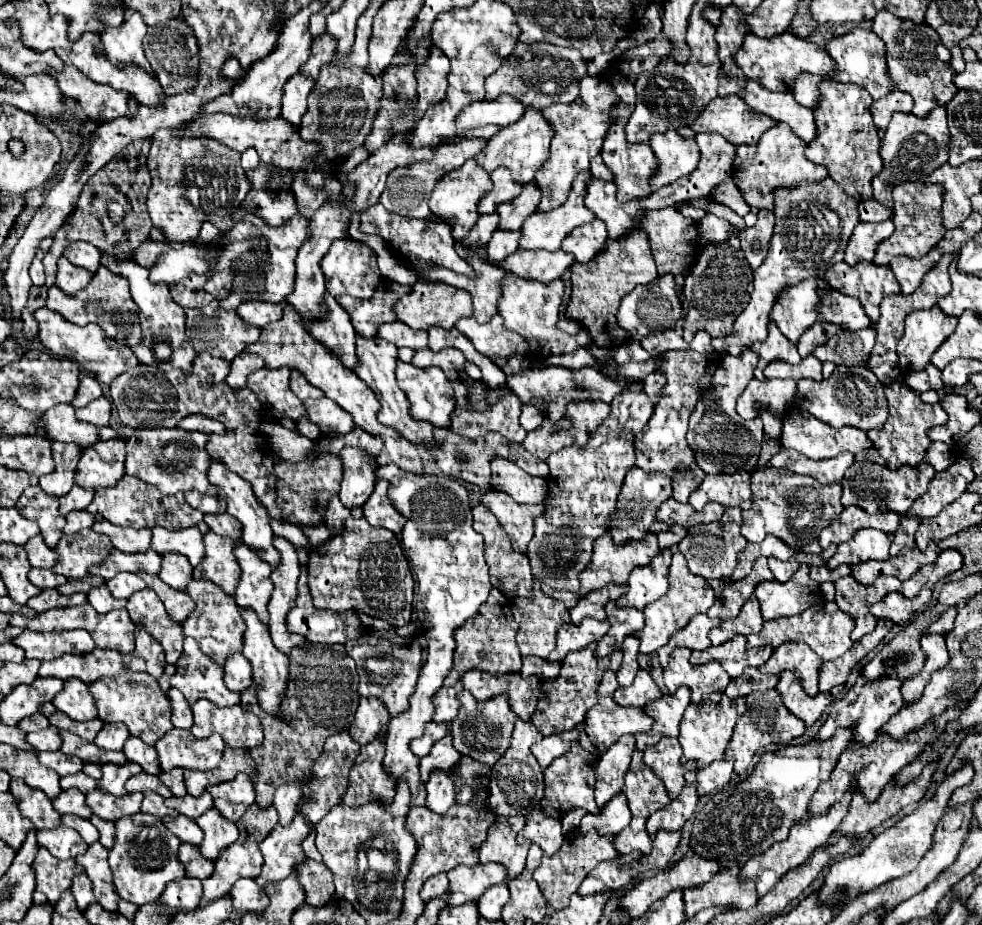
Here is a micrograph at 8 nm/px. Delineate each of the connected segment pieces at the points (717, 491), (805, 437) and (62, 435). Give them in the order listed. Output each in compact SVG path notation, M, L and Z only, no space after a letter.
M740 469L732 475L728 475L728 473L706 475L688 501L696 511L700 511L708 501L716 501L724 507L734 505L740 509L750 509L750 505L752 505L750 473Z
M792 407L784 419L782 425L782 435L780 441L786 449L796 449L798 453L806 455L808 459L828 459L828 457L836 457L840 453L860 453L868 447L872 447L872 441L868 439L866 431L862 429L854 429L854 427L842 427L842 429L834 429L830 425L826 425L824 421L816 419L814 415L810 415L806 409L800 407Z
M56 405L54 409L48 409L40 417L40 425L50 441L76 443L82 447L90 447L98 441L98 429L78 421L72 405Z

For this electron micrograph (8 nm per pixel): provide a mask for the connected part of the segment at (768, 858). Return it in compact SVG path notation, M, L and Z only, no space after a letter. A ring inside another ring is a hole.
M852 777L850 789L846 791L846 795L844 795L840 801L836 801L836 803L828 809L828 813L798 821L798 823L790 829L790 835L788 835L786 841L776 843L776 845L772 845L768 851L764 851L764 853L752 857L750 861L746 861L746 865L742 867L742 877L752 877L752 879L756 881L758 897L766 895L766 893L782 879L782 875L784 875L786 871L790 871L790 869L802 865L802 863L812 855L814 849L818 849L818 847L822 847L822 845L828 843L828 839L832 837L832 833L838 829L840 821L842 821L842 819L846 817L846 813L848 813L848 805L850 805L850 799L852 799L854 789L856 789L856 783L854 783L854 777Z

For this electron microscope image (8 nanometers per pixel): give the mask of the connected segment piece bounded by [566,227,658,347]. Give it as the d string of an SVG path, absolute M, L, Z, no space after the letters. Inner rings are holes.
M640 227L630 229L630 233L622 239L608 239L598 257L588 263L575 262L572 265L572 295L566 307L566 317L580 321L588 329L592 341L600 347L618 347L628 341L626 333L622 333L616 323L616 309L620 305L620 299L636 285L654 281L656 275L658 271L652 259L648 235Z

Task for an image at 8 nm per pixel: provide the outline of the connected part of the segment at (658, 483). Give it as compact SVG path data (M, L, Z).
M632 467L626 473L622 493L618 495L618 513L614 513L614 521L610 521L612 539L618 545L622 545L630 539L642 539L644 531L660 533L660 531L668 529L668 525L664 525L662 521L656 519L656 509L662 501L666 501L666 497L672 497L672 485L664 473L644 473L642 469Z

